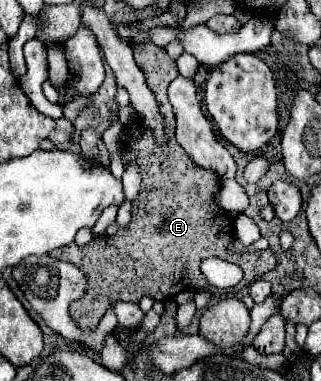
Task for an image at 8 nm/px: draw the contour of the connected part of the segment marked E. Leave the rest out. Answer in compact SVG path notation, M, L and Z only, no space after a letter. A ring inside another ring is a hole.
M135 46L133 54L161 108L165 120L165 144L155 142L153 130L141 118L135 118L125 126L121 158L125 166L137 164L141 174L141 190L131 202L131 222L125 228L119 228L115 236L97 236L85 246L69 244L51 252L53 258L81 268L89 280L85 296L69 306L71 318L85 330L99 324L107 310L107 302L139 302L143 296L165 302L191 288L193 292L207 290L207 280L201 274L199 264L209 256L235 262L243 268L245 276L231 292L241 292L275 266L275 254L229 250L235 242L233 218L217 206L221 178L213 170L193 164L191 156L175 142L175 117L167 97L169 82L179 76L175 62L157 46Z

